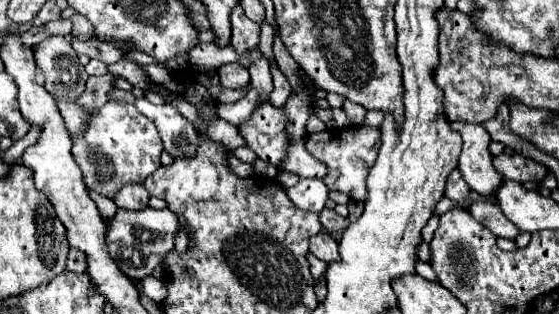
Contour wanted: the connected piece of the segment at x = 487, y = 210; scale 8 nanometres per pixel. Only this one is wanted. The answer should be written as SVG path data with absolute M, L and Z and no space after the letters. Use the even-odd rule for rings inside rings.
M473 203L471 205L471 215L479 223L483 223L487 229L491 229L497 237L515 239L521 233L513 223L507 223L507 219L503 219L503 211L499 211L499 205L495 205L495 203L489 203L489 207Z

